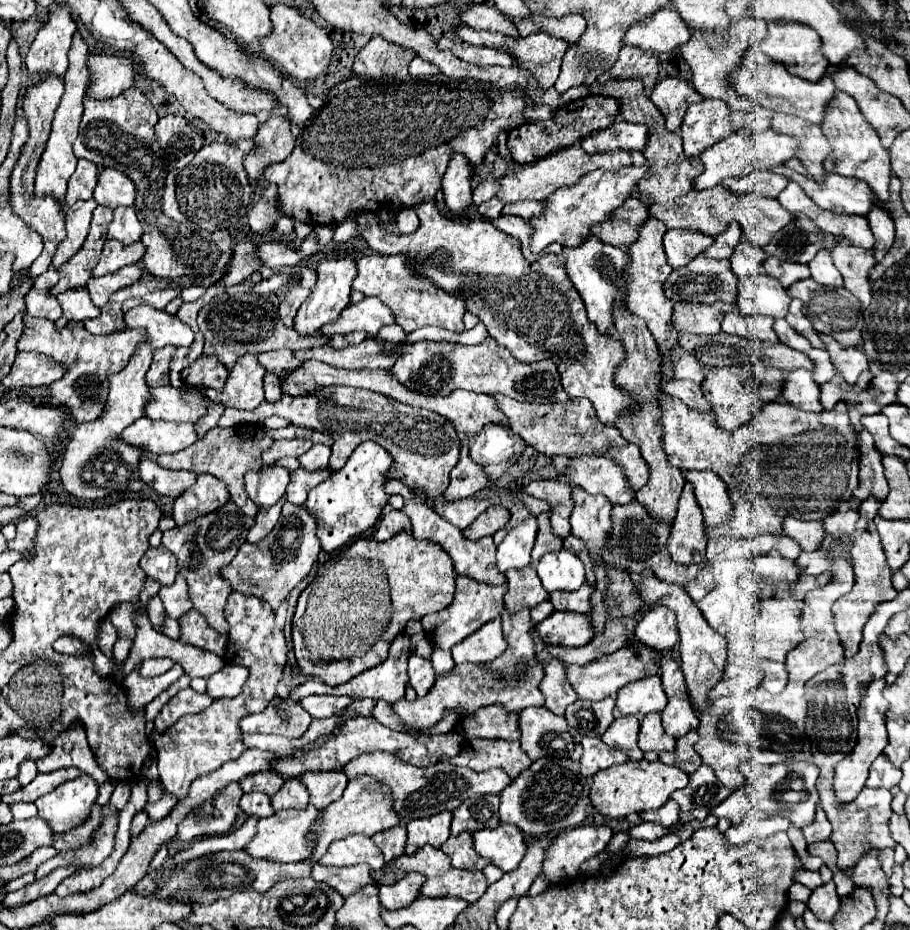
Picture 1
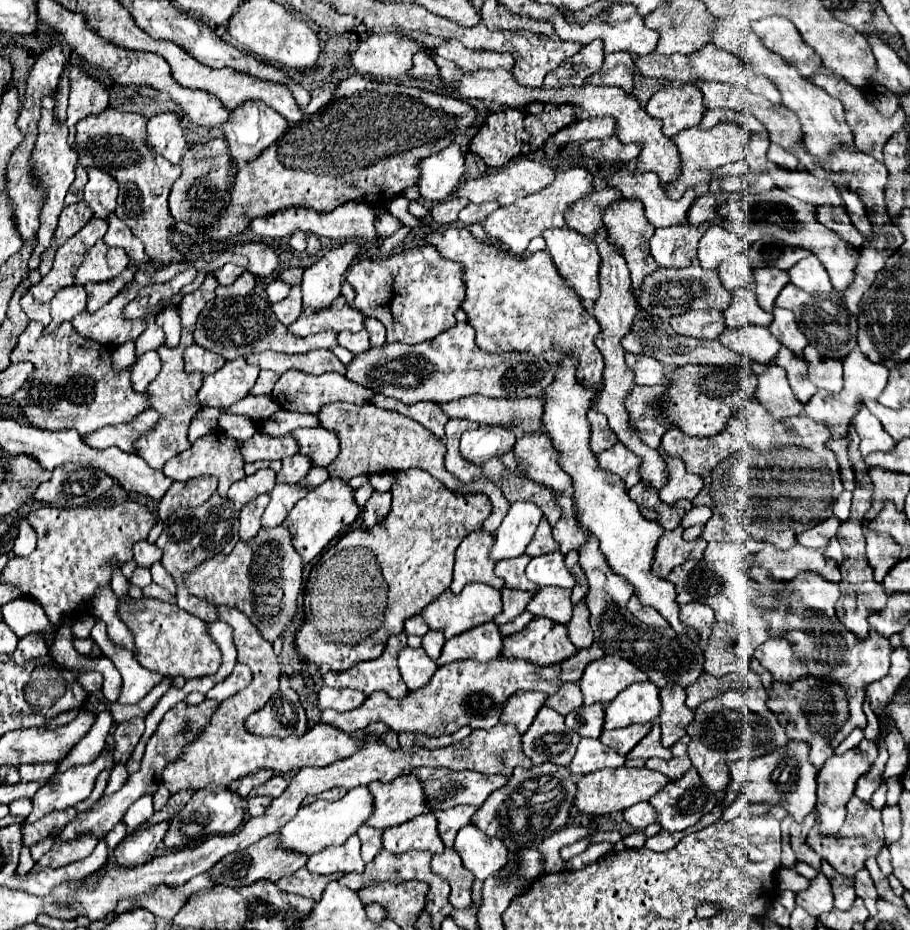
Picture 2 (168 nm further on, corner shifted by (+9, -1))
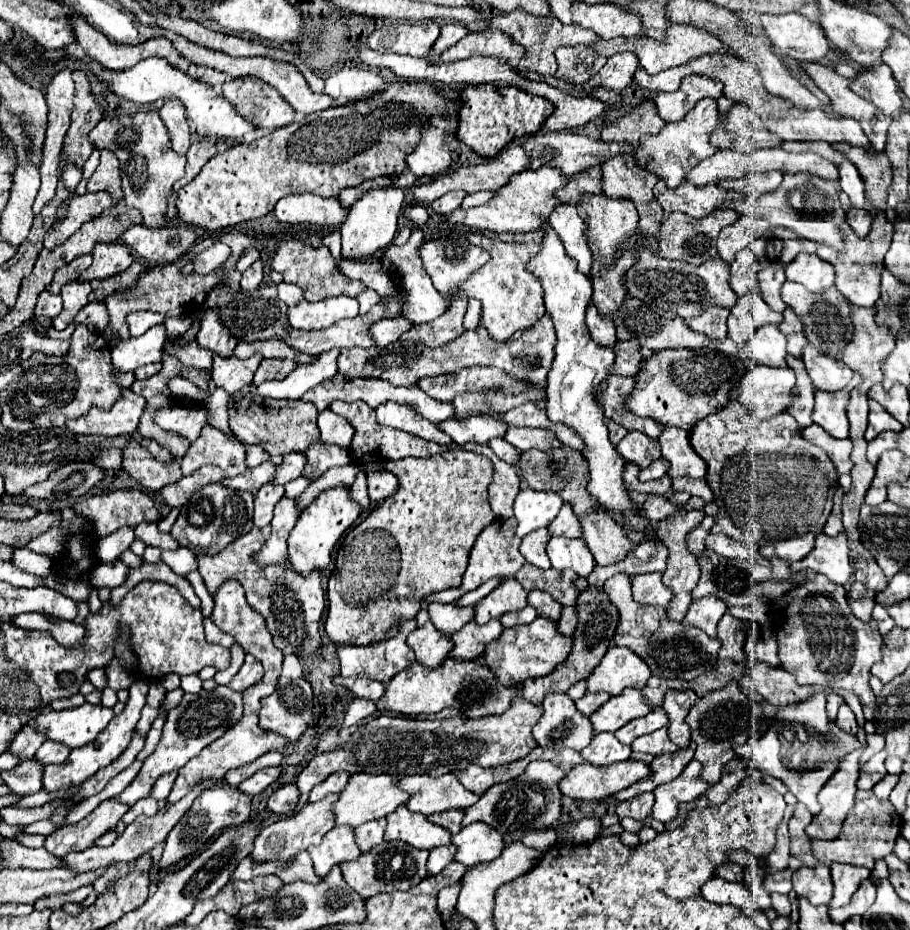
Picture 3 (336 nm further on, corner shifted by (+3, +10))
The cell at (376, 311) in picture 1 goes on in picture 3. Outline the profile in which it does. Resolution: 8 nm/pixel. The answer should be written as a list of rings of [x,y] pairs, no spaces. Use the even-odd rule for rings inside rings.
[[[341,295],[341,297],[331,297],[319,303],[303,301],[301,305],[289,307],[287,317],[291,327],[311,331],[311,329],[325,329],[345,317],[357,317],[357,313],[359,313],[357,301]]]

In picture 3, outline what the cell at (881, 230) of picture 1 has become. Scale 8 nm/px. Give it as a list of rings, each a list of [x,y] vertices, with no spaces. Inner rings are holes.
[[[839,157],[837,159],[837,169],[839,169],[839,177],[841,177],[839,185],[849,195],[851,205],[857,207],[857,209],[867,209],[869,201],[867,201],[867,195],[865,195],[865,181],[859,175],[857,167],[849,159]]]

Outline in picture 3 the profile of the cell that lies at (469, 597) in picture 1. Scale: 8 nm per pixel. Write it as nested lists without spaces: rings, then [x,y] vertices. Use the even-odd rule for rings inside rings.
[[[509,577],[475,605],[473,621],[477,625],[485,625],[493,617],[501,617],[509,611],[521,611],[523,607],[527,607],[527,593],[513,577]]]

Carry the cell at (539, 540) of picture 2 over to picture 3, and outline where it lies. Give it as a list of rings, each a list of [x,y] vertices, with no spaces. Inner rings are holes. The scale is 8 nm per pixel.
[[[565,503],[561,507],[561,511],[557,513],[557,517],[551,521],[551,525],[547,527],[551,535],[563,535],[563,537],[581,537],[581,527],[579,527],[579,519],[573,515],[571,507]]]

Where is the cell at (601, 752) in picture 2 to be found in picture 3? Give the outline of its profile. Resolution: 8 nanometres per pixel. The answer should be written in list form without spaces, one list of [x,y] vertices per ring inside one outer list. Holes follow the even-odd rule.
[[[597,733],[593,735],[591,743],[581,751],[581,755],[591,765],[609,765],[629,759],[631,747],[619,743],[613,733]]]

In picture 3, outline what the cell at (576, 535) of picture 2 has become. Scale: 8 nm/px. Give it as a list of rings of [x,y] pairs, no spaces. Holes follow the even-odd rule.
[[[601,511],[585,513],[579,521],[583,531],[581,539],[589,547],[597,565],[617,563],[629,549],[635,547],[635,543],[627,539],[625,531],[621,531],[621,527],[617,527],[617,523],[613,523],[613,519]]]

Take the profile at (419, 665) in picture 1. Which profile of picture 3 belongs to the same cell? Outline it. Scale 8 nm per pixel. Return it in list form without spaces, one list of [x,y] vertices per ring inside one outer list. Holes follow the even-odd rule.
[[[433,623],[417,627],[417,631],[407,637],[407,643],[415,651],[417,661],[429,669],[437,669],[449,657],[453,647],[449,641],[449,637],[437,633]]]

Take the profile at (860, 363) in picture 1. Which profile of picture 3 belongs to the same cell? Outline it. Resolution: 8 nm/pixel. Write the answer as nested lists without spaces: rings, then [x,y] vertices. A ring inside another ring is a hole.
[[[817,353],[813,359],[805,357],[803,363],[815,389],[821,391],[839,391],[851,381],[853,375],[853,371],[845,363],[841,363],[841,359],[821,353]]]

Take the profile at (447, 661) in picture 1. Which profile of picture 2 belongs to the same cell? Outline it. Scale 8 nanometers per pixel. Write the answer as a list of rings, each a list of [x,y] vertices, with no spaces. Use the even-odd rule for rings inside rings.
[[[431,630],[431,632],[427,632],[427,634],[423,636],[423,648],[427,650],[427,654],[429,654],[433,660],[437,660],[437,658],[441,656],[441,648],[443,648],[445,640],[447,640],[447,638],[443,636],[441,630]]]

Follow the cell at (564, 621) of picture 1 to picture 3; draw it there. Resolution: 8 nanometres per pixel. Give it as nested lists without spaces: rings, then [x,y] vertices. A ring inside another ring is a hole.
[[[537,617],[535,621],[527,625],[517,625],[511,629],[505,629],[501,633],[501,641],[489,643],[485,651],[485,665],[497,675],[497,679],[503,685],[509,683],[523,683],[529,677],[543,677],[549,675],[559,663],[563,663],[569,657],[569,651],[573,649],[573,637],[559,633],[557,621]]]

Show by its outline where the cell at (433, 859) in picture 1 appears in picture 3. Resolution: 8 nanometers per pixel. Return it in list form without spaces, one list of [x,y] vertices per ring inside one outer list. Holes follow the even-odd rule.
[[[383,841],[381,845],[373,847],[373,851],[363,853],[359,859],[351,863],[341,863],[341,871],[347,885],[363,899],[381,891],[407,891],[409,887],[421,883],[427,877],[427,851],[409,847],[401,841]]]

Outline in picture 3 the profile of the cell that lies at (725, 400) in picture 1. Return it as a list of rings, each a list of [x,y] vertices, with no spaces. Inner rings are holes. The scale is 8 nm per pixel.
[[[667,349],[653,353],[641,365],[637,385],[627,401],[635,415],[653,417],[661,425],[689,431],[699,419],[717,413],[729,403],[729,395],[745,377],[747,365],[741,357],[727,355],[719,349]]]

